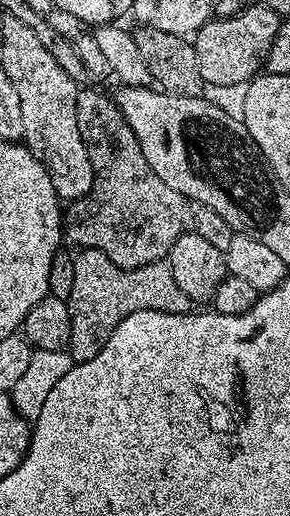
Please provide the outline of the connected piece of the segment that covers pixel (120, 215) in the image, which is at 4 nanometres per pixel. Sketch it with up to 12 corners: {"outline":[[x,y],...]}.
{"outline":[[77,91],[94,170],[62,232],[120,268],[232,228],[150,168],[115,99]]}

